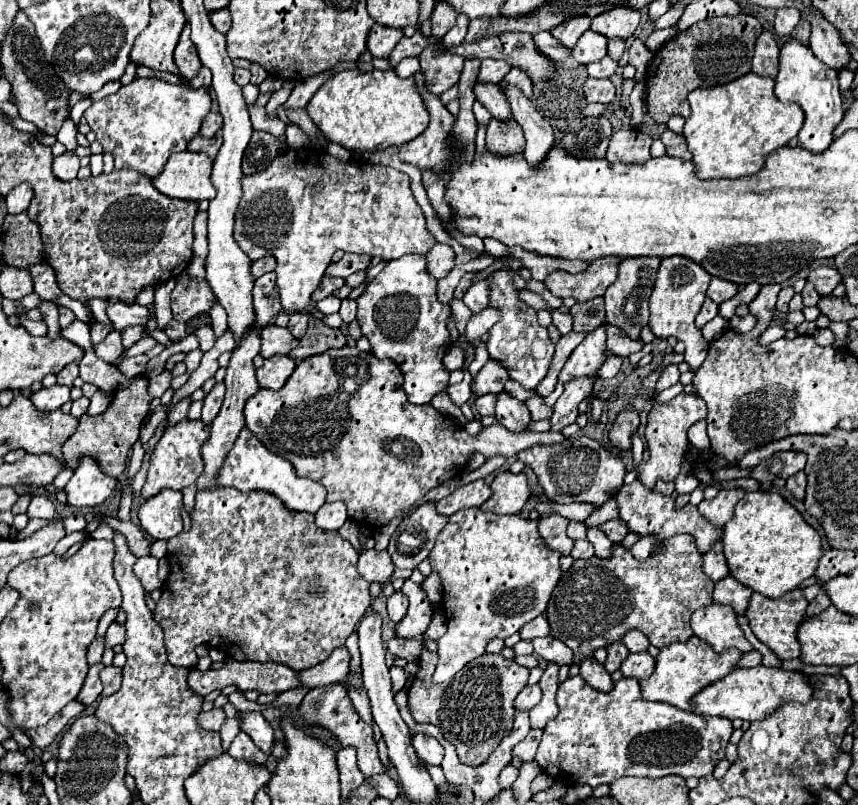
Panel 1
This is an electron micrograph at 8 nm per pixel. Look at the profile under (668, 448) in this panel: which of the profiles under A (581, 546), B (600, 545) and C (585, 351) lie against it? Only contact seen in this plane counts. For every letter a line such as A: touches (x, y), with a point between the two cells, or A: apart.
A: apart
B: apart
C: apart

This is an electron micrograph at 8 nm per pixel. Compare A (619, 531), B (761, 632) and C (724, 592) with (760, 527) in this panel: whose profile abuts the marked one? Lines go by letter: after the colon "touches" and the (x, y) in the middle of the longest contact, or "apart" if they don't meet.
A: apart
B: touches (773, 597)
C: touches (741, 583)

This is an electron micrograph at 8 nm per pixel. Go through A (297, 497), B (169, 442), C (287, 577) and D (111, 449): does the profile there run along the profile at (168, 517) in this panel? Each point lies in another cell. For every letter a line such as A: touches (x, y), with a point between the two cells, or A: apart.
A: apart
B: touches (162, 489)
C: touches (175, 535)
D: apart

